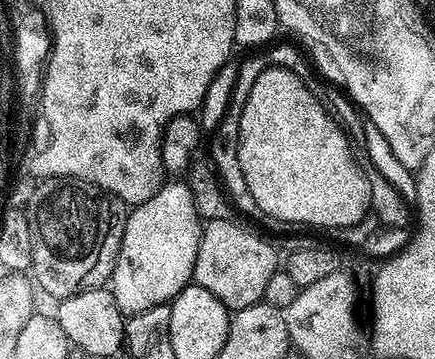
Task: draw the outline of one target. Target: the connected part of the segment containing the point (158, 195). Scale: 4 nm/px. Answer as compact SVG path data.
M171 179L145 203L128 212L115 270L109 288L124 315L149 311L149 307L166 305L182 289L192 284L197 263L197 247L203 225L193 195L182 180Z

